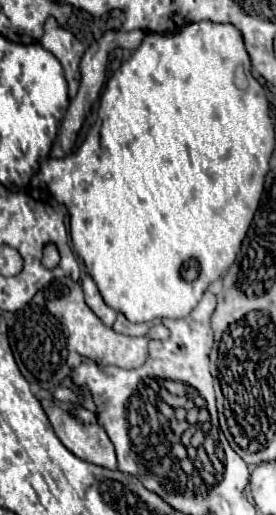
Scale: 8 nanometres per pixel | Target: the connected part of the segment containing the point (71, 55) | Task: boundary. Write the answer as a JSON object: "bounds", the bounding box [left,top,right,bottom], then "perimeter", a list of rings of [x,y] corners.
{"bounds":[40,18,88,98],"perimeter":[[[50,18],[44,26],[44,36],[40,40],[40,44],[50,50],[62,64],[64,72],[66,72],[66,80],[68,80],[68,90],[70,96],[74,98],[78,92],[78,82],[80,82],[80,60],[82,54],[88,50],[88,46],[84,46],[72,32],[62,30],[54,18]]]}

